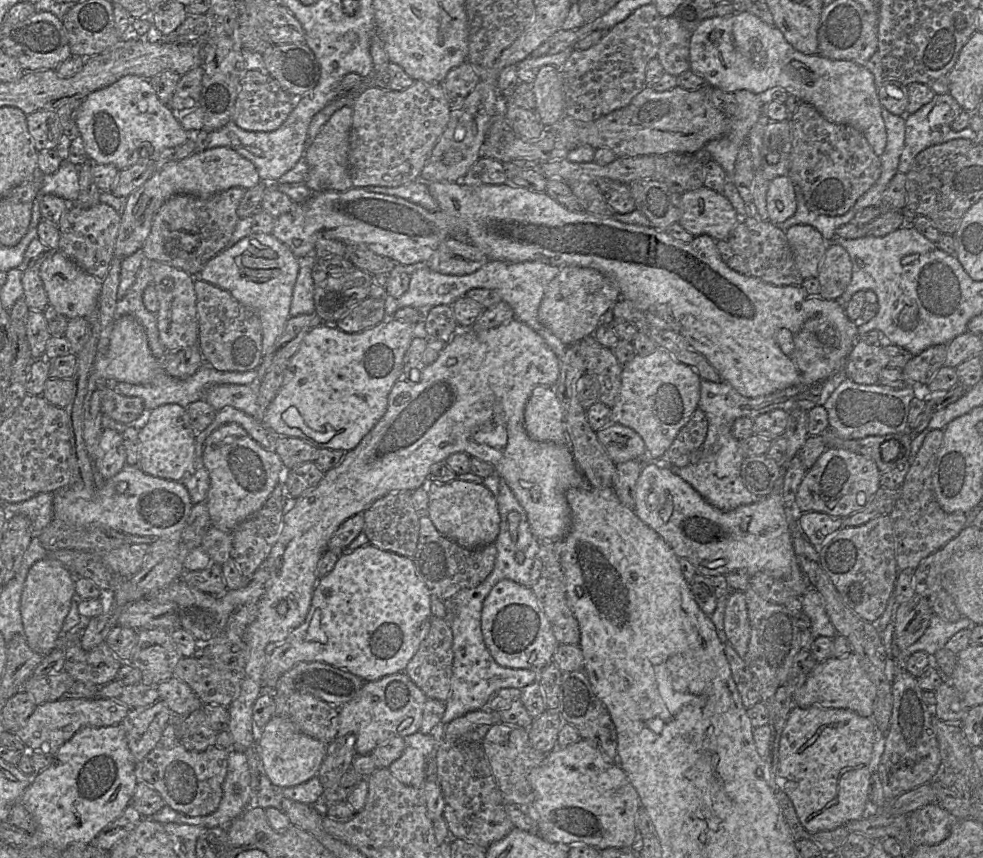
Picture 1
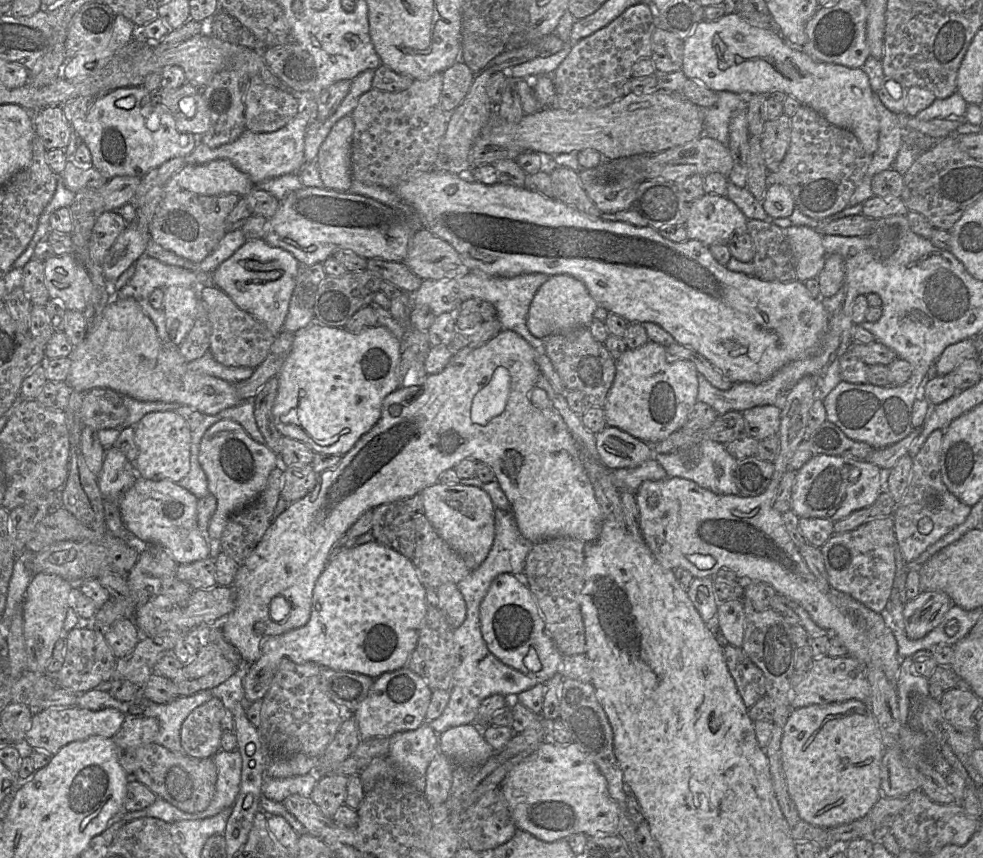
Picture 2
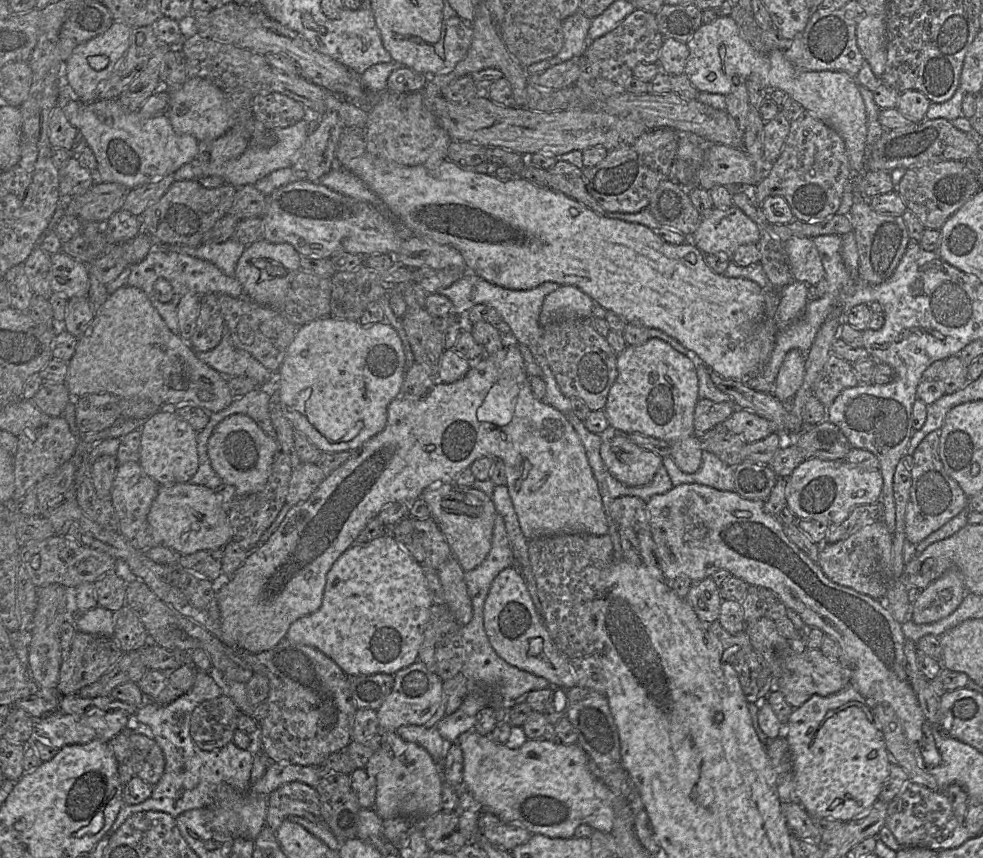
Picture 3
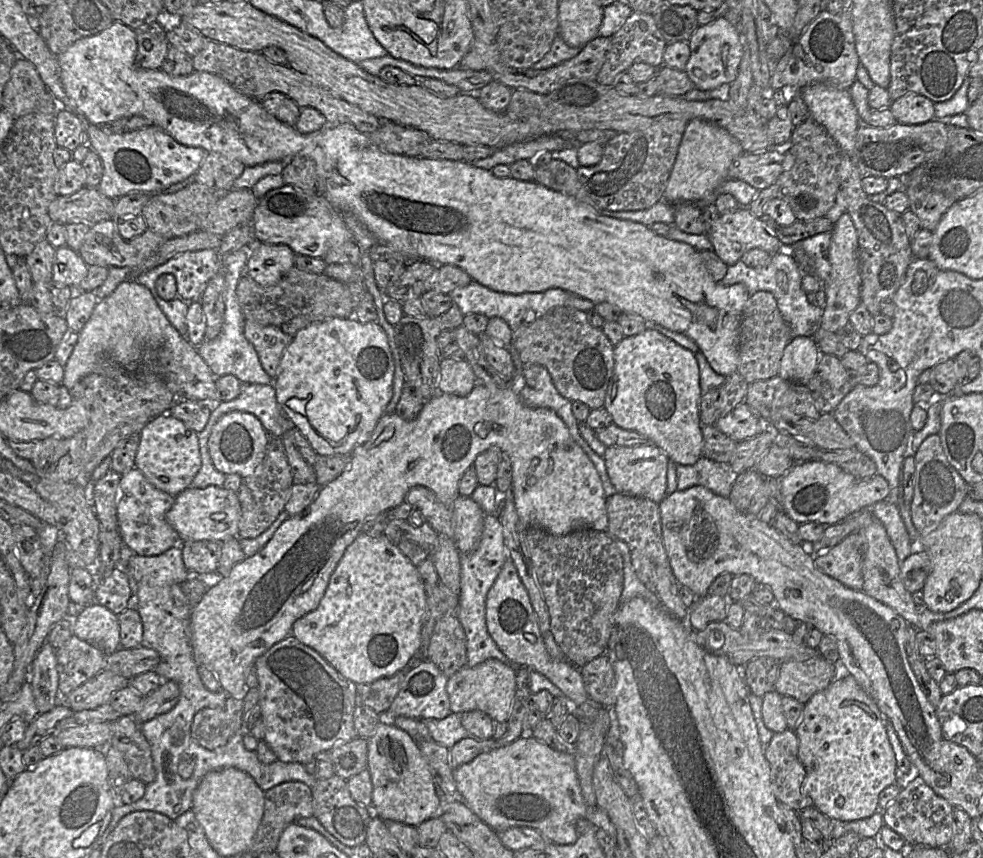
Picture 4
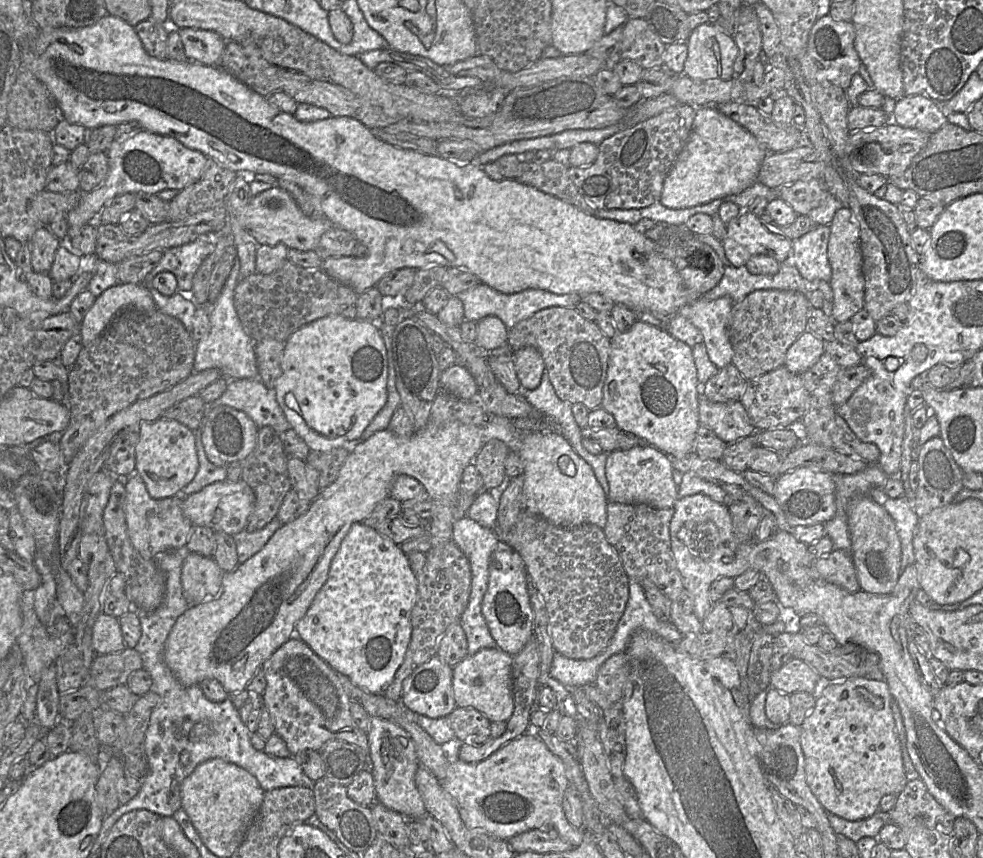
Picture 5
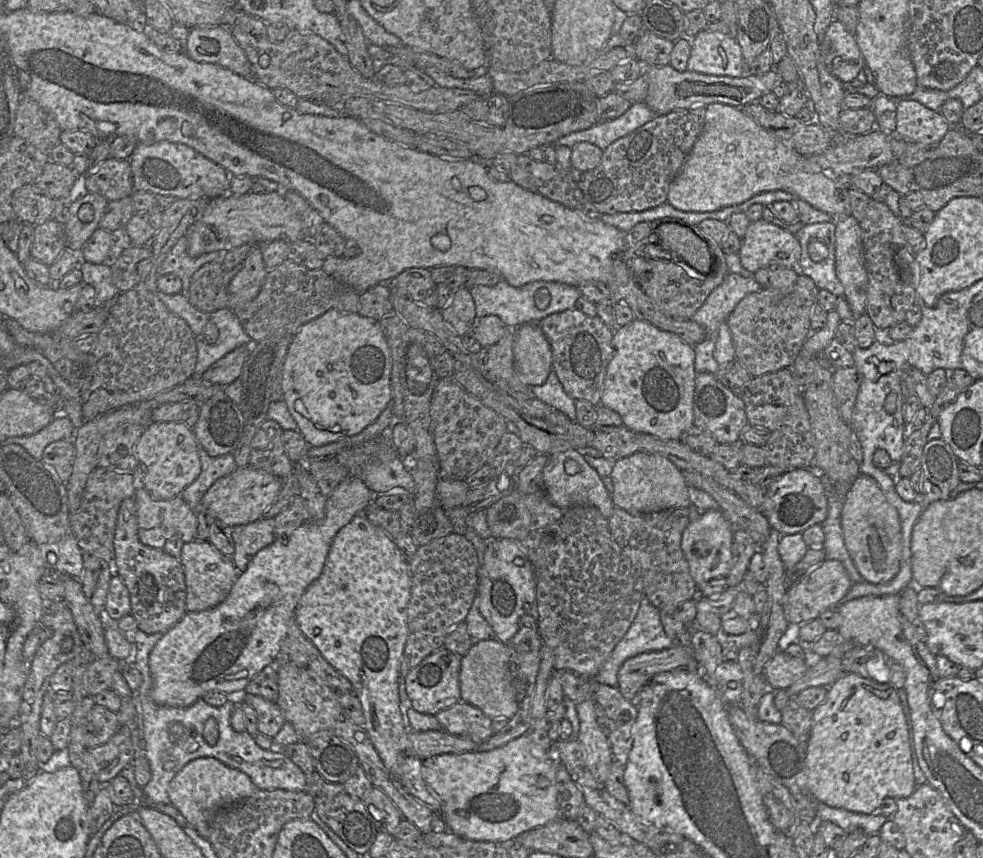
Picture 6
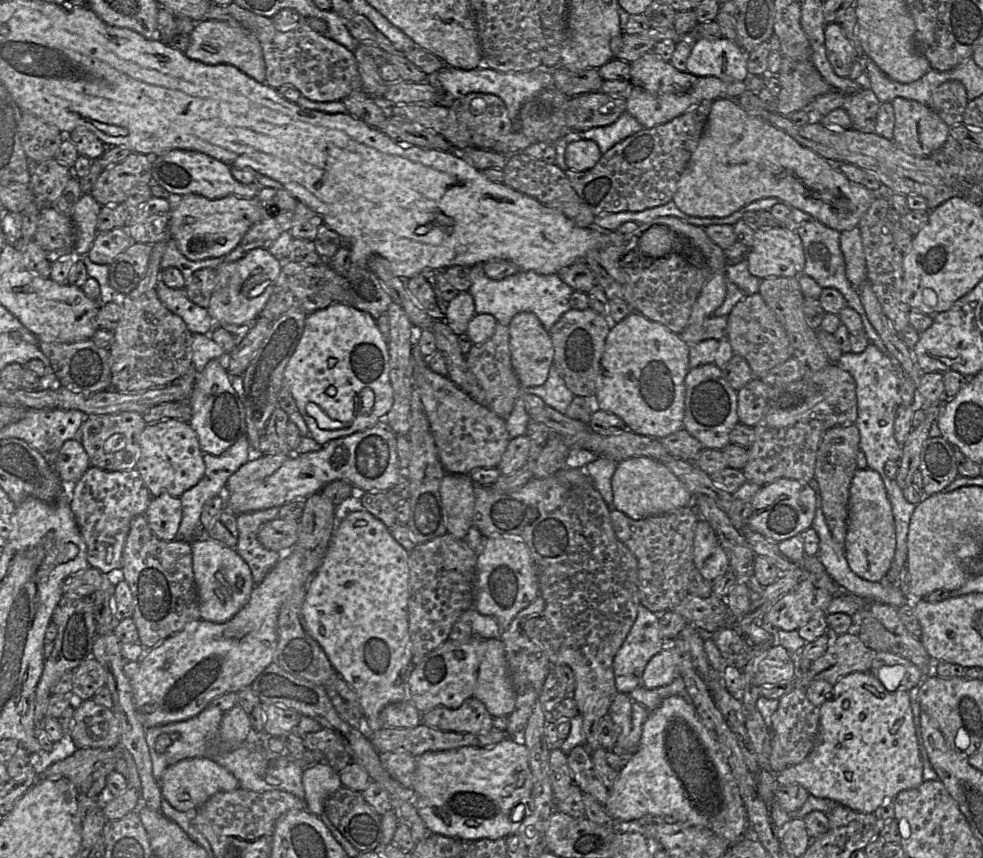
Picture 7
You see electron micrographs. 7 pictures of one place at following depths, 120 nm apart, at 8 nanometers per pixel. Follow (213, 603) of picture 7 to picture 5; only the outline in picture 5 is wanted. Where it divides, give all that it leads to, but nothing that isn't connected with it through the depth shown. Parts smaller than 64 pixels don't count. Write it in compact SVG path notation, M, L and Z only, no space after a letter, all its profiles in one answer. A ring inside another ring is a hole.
M185 552L181 581L189 605L198 605L214 597L222 586L224 575L213 557Z

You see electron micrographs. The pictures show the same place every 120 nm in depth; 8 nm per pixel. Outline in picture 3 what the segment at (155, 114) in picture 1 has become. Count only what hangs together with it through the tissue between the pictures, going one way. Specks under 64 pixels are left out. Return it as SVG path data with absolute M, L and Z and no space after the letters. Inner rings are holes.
M65 76L63 77L58 105L63 109L70 123L79 130L79 134L85 138L87 145L93 151L98 164L96 171L97 181L118 183L131 190L173 174L183 165L197 158L199 142L191 135L176 133L166 114L154 118L143 118L139 115L139 112L127 111L117 98L83 103L78 100L72 88L65 82Z

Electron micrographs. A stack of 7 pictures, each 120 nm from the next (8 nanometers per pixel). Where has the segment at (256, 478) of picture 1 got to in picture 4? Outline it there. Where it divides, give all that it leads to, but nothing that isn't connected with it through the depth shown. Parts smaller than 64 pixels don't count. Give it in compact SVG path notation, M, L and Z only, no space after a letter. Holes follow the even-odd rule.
M233 411L223 415L213 426L208 449L215 468L227 475L238 474L242 478L252 475L262 462L269 437L257 417L250 413Z

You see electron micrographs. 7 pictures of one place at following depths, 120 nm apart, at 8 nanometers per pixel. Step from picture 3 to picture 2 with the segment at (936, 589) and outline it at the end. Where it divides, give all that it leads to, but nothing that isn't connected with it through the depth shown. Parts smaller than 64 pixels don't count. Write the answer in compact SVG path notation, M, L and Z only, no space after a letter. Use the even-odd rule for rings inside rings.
M920 591L913 600L904 603L904 632L907 638L916 640L928 634L942 622L952 605L950 597L942 591Z

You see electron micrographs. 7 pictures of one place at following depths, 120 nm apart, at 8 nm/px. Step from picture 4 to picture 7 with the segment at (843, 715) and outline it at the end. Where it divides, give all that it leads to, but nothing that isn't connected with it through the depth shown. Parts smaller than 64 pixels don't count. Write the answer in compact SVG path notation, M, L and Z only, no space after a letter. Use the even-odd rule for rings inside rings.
M870 671L853 672L842 677L833 687L832 697L825 701L820 707L819 727L815 740L815 745L808 757L800 764L788 766L786 769L776 775L779 785L798 784L804 787L810 795L817 798L823 798L835 801L852 810L861 813L873 813L884 803L894 800L897 794L904 790L917 788L923 780L923 763L918 750L917 737L913 724L913 714L911 709L911 697L908 691L887 690L877 677Z

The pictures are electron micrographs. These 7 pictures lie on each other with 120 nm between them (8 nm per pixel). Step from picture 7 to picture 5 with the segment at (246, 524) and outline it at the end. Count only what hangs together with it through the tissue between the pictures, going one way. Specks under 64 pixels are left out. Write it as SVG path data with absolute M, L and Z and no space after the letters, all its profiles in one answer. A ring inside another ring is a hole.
M276 516L260 530L249 532L245 529L233 535L238 553L239 565L261 551L281 526L282 523Z

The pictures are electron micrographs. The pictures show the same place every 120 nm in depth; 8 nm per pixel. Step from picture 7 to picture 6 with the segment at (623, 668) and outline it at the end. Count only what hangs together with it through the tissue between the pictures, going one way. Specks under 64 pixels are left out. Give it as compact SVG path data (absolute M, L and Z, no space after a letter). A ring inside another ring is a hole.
M641 595L640 606L633 623L594 680L617 687L618 671L628 658L644 652L668 649L675 644L662 626L660 610L654 607L646 596Z

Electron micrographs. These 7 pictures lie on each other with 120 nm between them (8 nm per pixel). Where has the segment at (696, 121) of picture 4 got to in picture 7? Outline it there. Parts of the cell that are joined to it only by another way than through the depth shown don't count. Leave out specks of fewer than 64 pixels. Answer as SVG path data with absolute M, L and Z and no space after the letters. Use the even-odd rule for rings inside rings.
M719 98L713 101L710 114L708 116L701 137L699 139L698 145L695 151L692 153L691 158L688 161L677 183L676 191L673 196L674 203L682 212L684 212L689 216L695 216L701 218L704 217L724 218L730 216L740 208L747 206L752 202L770 197L780 198L790 203L793 207L796 207L804 212L809 213L815 220L818 220L827 227L838 230L839 232L843 232L858 227L858 224L862 216L869 209L872 202L876 199L876 192L866 188L861 184L850 181L838 168L832 165L831 161L828 161L827 159L821 157L813 150L802 146L795 139L790 137L782 130L771 125L765 119L761 117L752 116L749 113L747 113L737 103L737 99Z

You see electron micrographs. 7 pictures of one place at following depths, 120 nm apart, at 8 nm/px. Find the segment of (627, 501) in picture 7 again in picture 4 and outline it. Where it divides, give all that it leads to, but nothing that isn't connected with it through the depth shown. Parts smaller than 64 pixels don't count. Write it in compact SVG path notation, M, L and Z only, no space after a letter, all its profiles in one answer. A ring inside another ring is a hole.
M652 443L639 446L607 447L603 459L609 479L618 493L644 497L657 504L667 495L669 458Z

